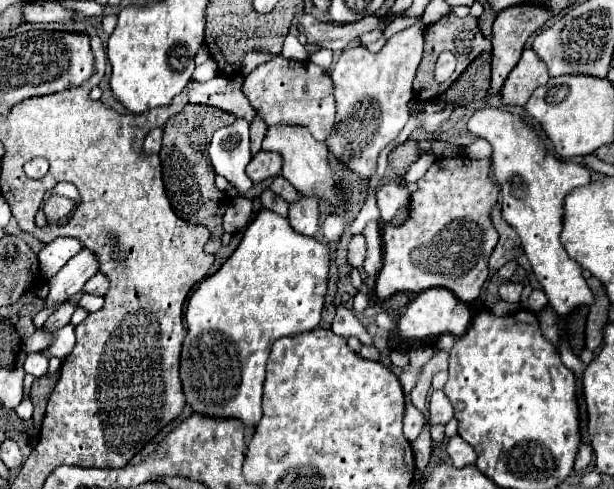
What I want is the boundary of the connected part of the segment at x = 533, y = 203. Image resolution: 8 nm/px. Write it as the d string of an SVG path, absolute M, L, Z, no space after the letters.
M481 108L469 118L469 130L493 146L493 172L501 190L503 218L515 228L521 246L531 262L535 278L549 296L549 304L559 316L569 316L579 306L591 306L593 294L581 274L581 266L569 258L561 244L563 200L579 186L591 182L591 174L583 164L561 162L547 154L537 140L533 128L523 124L515 114L503 108Z

